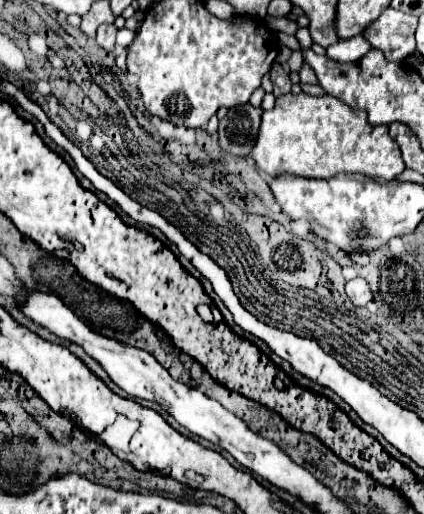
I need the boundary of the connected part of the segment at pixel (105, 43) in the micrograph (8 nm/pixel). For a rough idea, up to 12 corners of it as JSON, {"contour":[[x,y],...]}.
{"contour":[[100,25],[96,41],[106,51],[114,49],[116,27]]}

